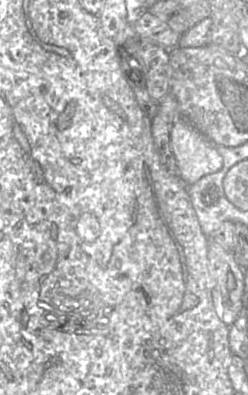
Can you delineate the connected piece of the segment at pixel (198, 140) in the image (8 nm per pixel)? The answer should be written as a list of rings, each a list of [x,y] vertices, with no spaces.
[[[184,119],[174,123],[170,142],[176,159],[177,175],[188,187],[223,167],[223,158],[216,145]]]

